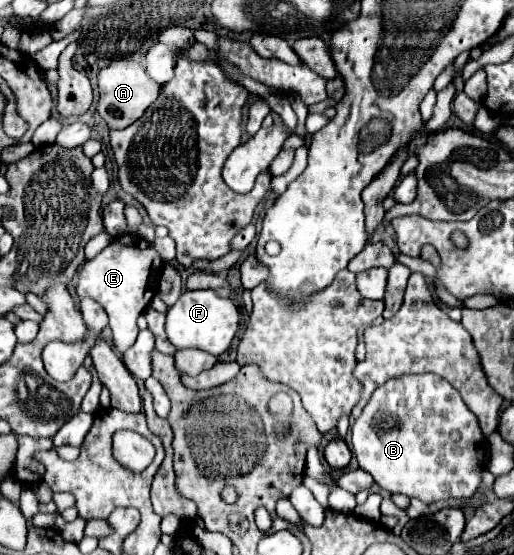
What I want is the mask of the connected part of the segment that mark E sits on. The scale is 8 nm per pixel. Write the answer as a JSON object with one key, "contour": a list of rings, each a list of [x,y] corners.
{"contour":[[[127,233],[113,239],[99,255],[87,261],[79,271],[77,295],[79,299],[89,297],[103,305],[103,309],[109,315],[109,327],[113,331],[113,347],[119,355],[125,353],[125,349],[129,349],[137,339],[137,317],[149,307],[151,299],[157,293],[155,281],[157,271],[161,271],[161,267],[163,261],[159,253],[153,249],[153,245],[133,233]]]}

